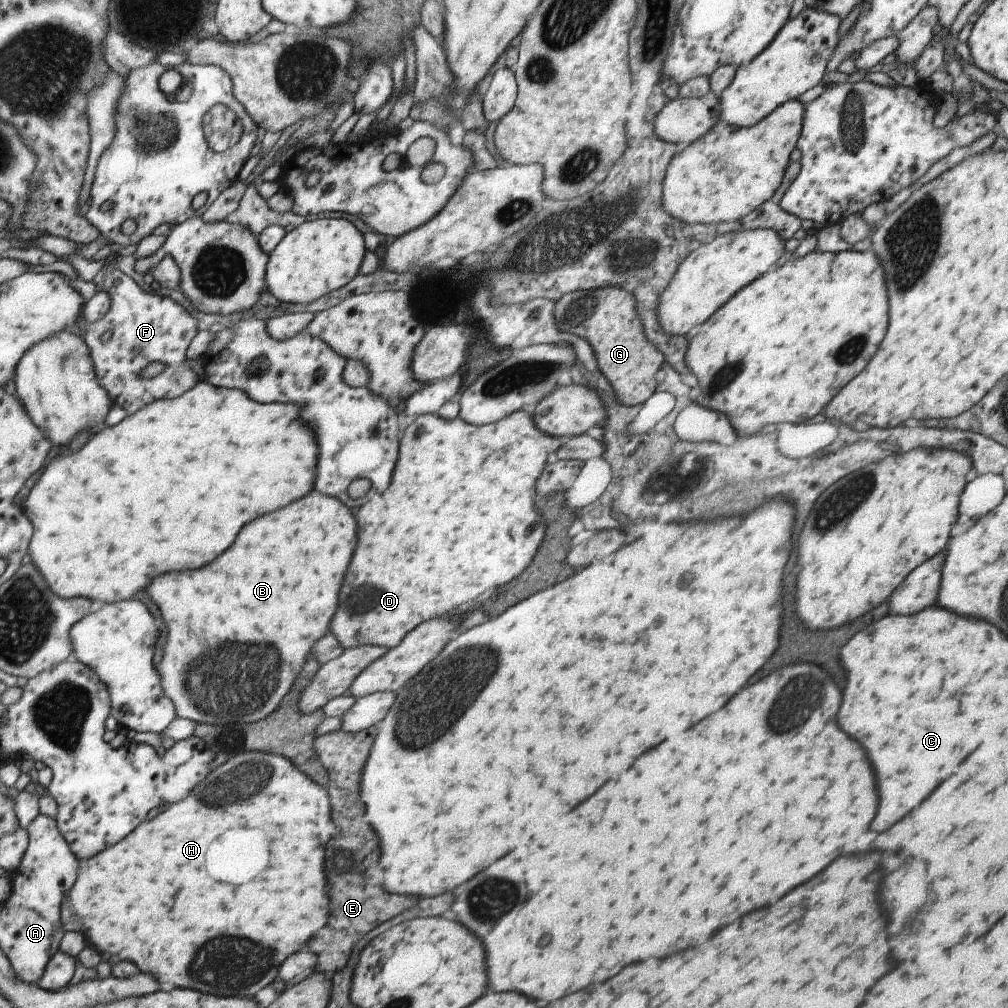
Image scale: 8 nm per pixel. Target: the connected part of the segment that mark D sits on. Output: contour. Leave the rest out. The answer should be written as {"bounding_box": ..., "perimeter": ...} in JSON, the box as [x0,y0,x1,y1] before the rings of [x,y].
{"bounding_box":[330,408,565,649],"perimeter":[[[524,408],[498,422],[482,426],[468,424],[459,416],[455,419],[445,419],[435,414],[424,414],[416,417],[416,420],[406,428],[402,440],[399,441],[399,455],[396,461],[396,470],[392,474],[392,482],[378,498],[378,502],[366,502],[362,510],[358,510],[358,546],[354,552],[354,558],[350,560],[350,568],[344,574],[342,590],[338,594],[338,610],[330,622],[330,632],[338,638],[342,648],[350,649],[360,645],[386,646],[391,649],[398,646],[406,635],[414,630],[419,624],[445,616],[458,608],[460,604],[472,604],[476,598],[486,590],[500,590],[504,586],[515,583],[517,579],[521,580],[526,577],[529,566],[532,561],[538,561],[540,555],[546,550],[546,522],[542,514],[538,512],[536,506],[536,482],[538,476],[550,460],[555,459],[554,455],[565,439],[562,437],[550,436],[534,424],[532,418],[534,412],[531,408]]]}

